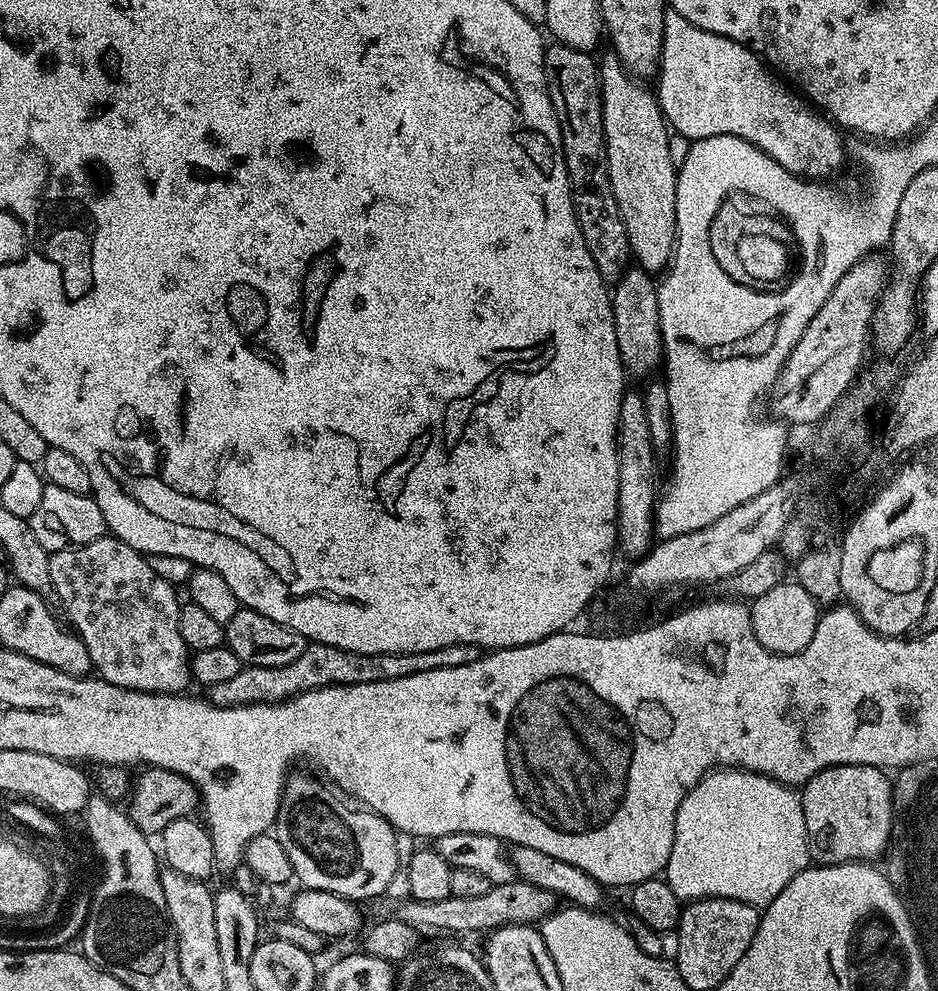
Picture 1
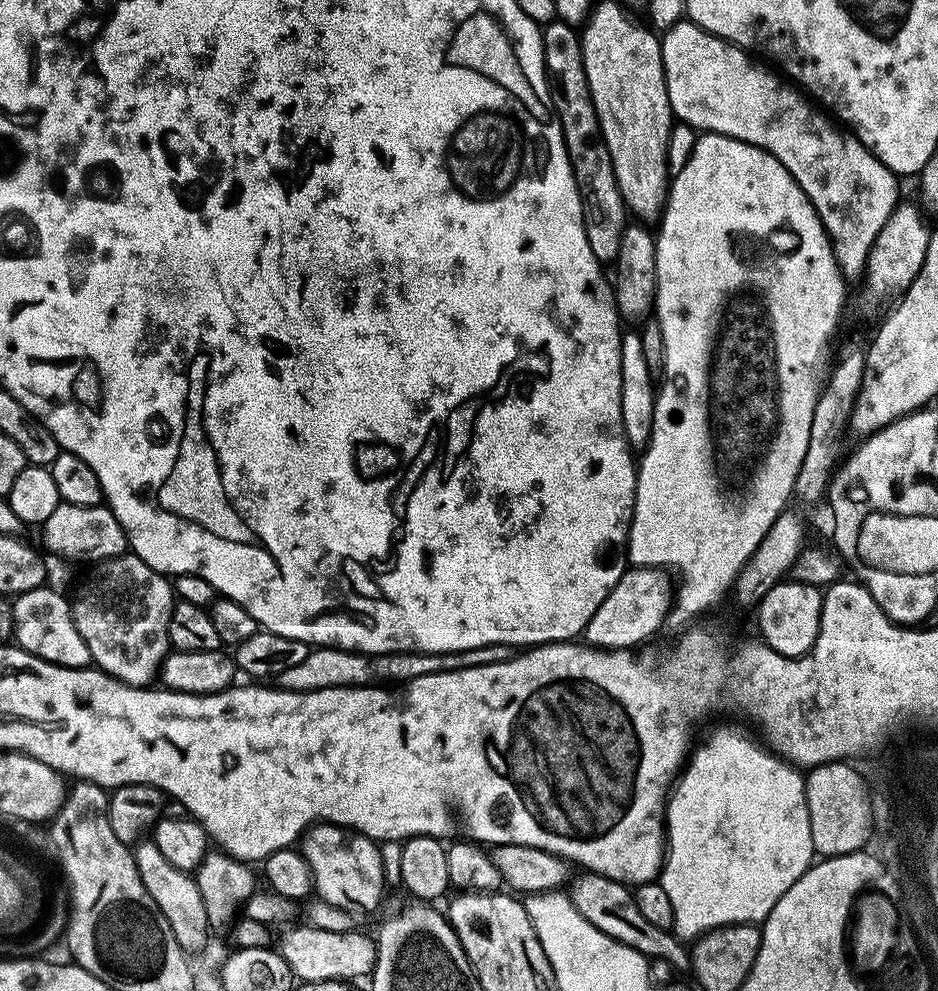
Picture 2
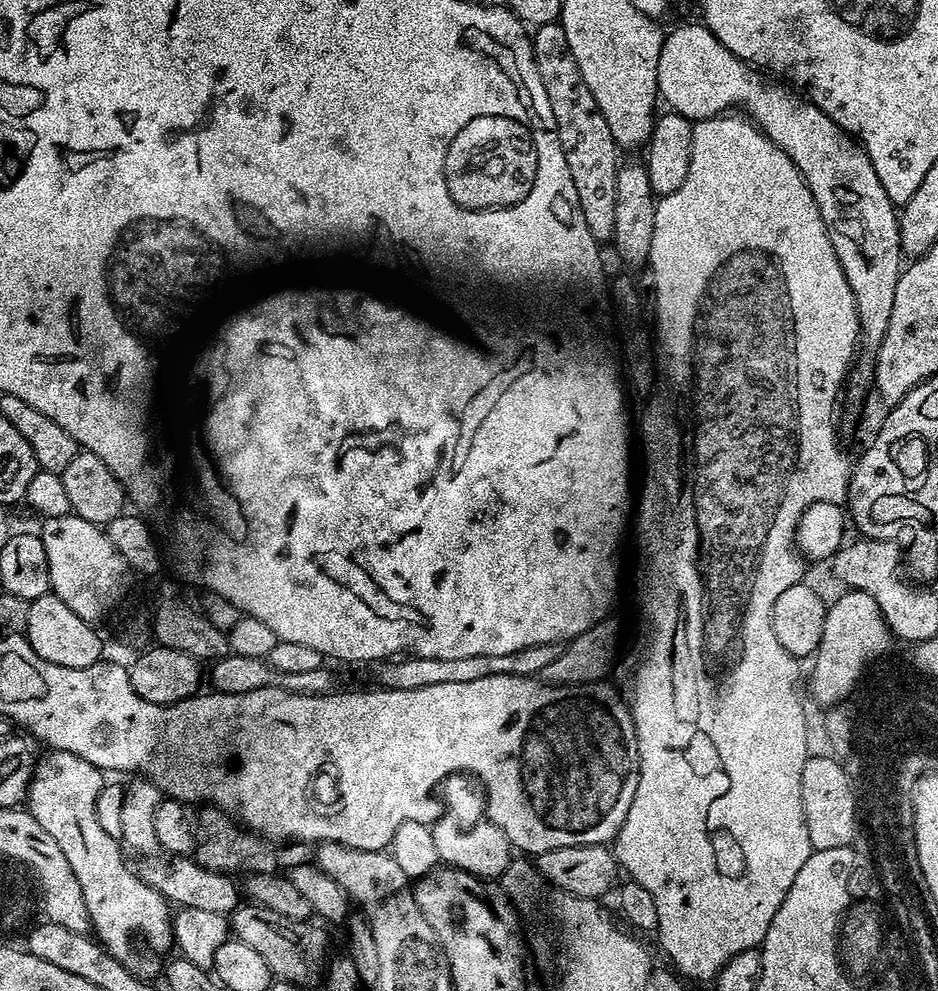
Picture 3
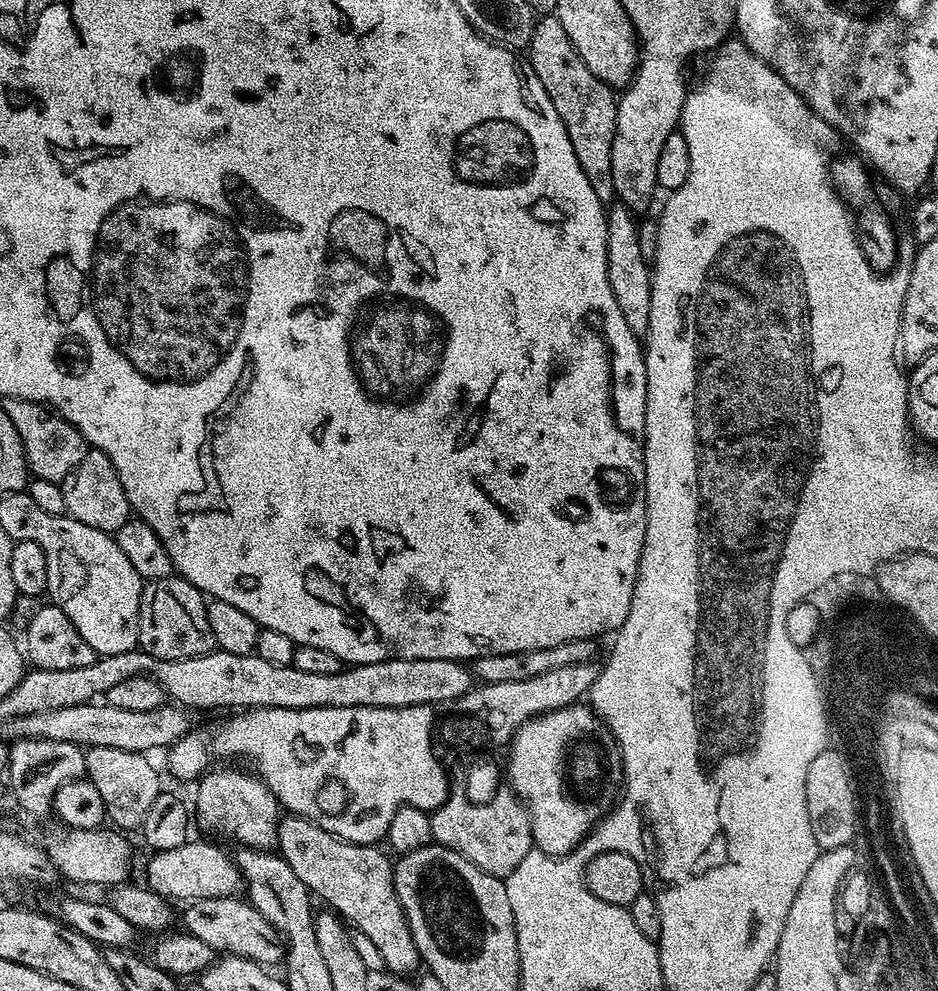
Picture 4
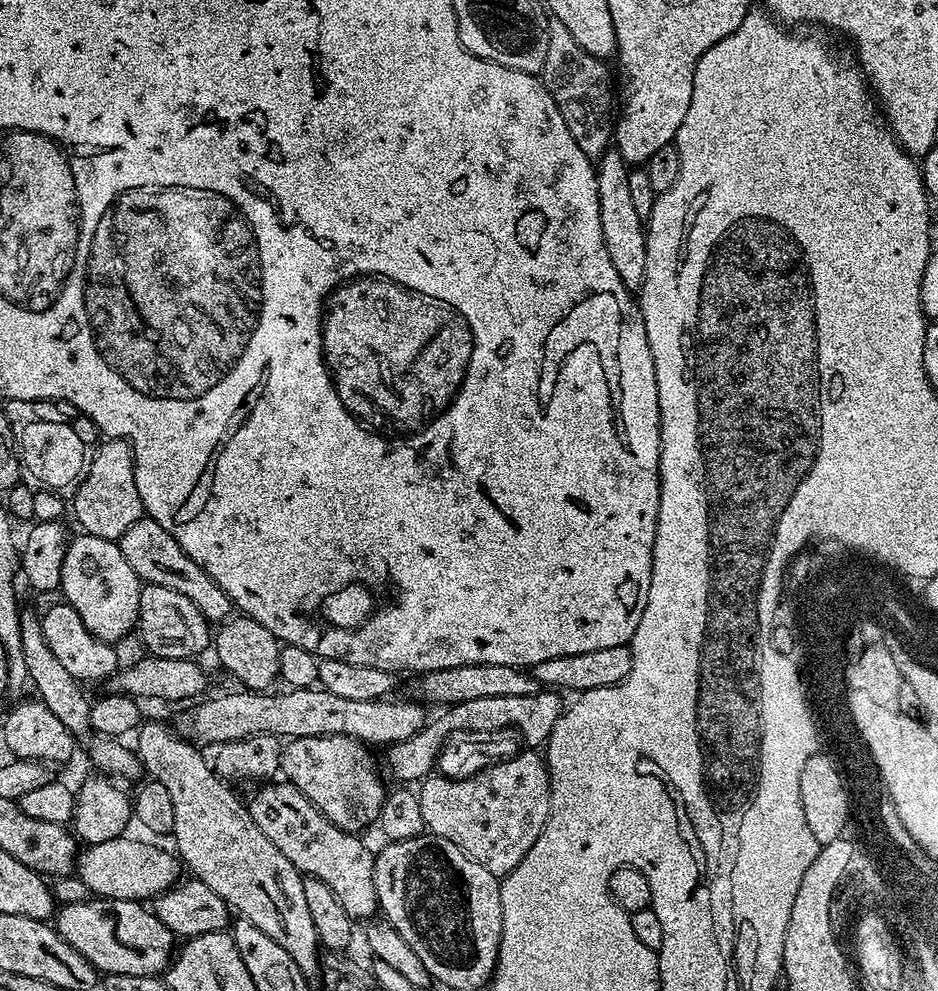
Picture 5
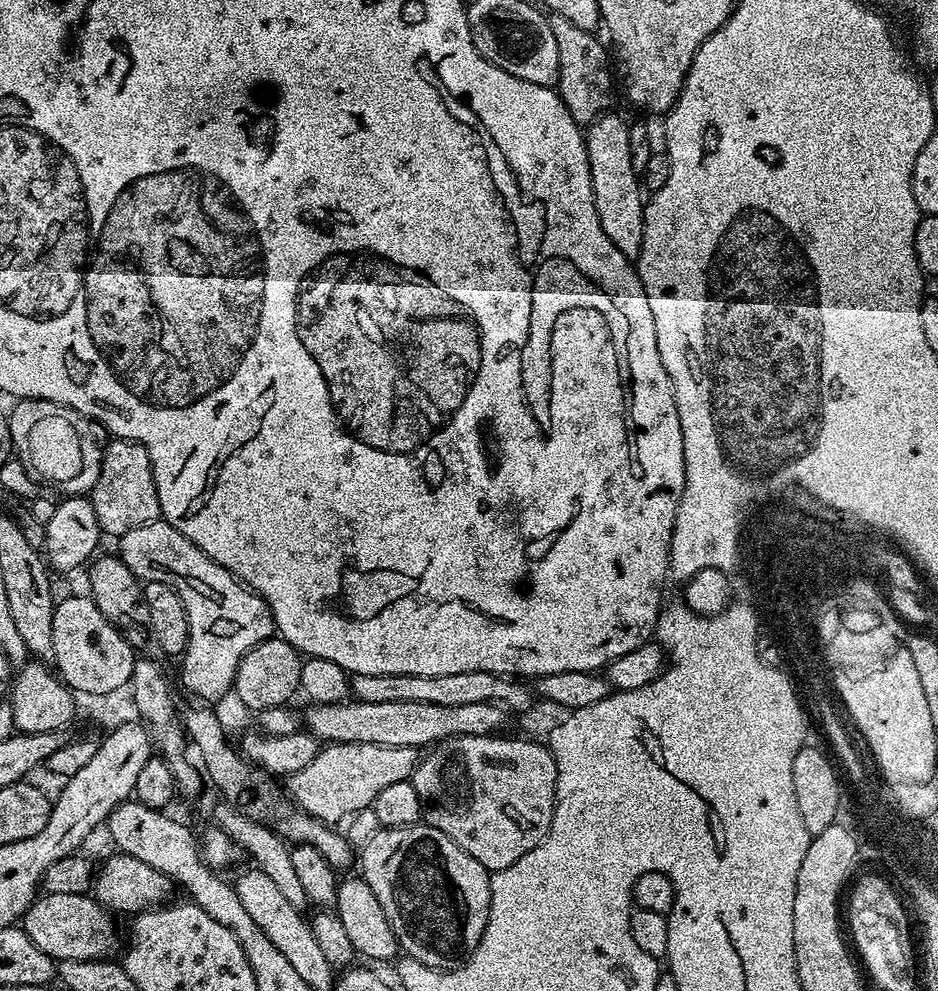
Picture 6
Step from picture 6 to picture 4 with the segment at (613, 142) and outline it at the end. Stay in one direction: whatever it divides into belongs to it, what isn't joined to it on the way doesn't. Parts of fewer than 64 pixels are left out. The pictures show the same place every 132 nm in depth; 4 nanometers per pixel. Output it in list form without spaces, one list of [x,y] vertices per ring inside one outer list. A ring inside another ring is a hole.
[[[619,202],[613,203],[607,213],[606,274],[610,278],[610,290],[614,290],[614,299],[618,302],[618,310],[622,310],[622,318],[626,318],[626,326],[630,326],[636,337],[644,338],[650,326],[652,268],[642,258],[641,247],[638,246],[638,220],[630,209]]]

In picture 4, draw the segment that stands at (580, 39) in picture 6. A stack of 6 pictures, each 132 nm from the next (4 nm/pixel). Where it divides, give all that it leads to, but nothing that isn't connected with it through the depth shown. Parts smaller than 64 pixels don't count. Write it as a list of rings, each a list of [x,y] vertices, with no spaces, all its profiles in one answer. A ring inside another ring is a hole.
[[[544,14],[537,19],[526,49],[526,63],[538,74],[542,90],[550,94],[554,110],[558,110],[558,118],[562,118],[562,126],[566,126],[570,146],[574,146],[578,166],[582,166],[586,178],[590,178],[594,194],[598,194],[605,206],[611,205],[616,194],[610,174],[610,150],[614,150],[617,93],[582,62],[582,54],[574,50],[574,42],[570,42],[562,22],[558,22],[554,14]]]

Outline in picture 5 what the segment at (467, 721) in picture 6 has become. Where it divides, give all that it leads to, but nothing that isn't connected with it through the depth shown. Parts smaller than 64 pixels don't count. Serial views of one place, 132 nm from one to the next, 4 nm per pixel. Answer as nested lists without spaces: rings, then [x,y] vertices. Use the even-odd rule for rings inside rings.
[[[319,686],[294,688],[276,692],[265,690],[236,690],[213,700],[201,699],[193,703],[177,718],[174,728],[183,739],[197,745],[215,746],[254,734],[270,734],[281,738],[297,736],[350,736],[365,746],[384,744],[391,746],[406,738],[414,738],[426,723],[425,705],[411,699],[385,698],[370,702],[357,702],[351,698],[338,698],[338,694],[325,692]]]

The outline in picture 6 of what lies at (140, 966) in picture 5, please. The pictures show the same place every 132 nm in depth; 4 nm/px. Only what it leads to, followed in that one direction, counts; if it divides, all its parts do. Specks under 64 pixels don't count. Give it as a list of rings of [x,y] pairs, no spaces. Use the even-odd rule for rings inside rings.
[[[47,894],[37,895],[32,905],[24,911],[22,927],[25,934],[38,946],[38,950],[53,960],[102,960],[113,955],[116,948],[116,924],[113,913],[88,894]]]

